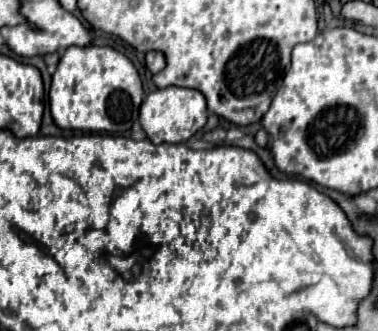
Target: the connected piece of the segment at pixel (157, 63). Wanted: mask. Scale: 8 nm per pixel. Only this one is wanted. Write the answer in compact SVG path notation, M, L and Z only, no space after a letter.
M149 52L149 54L147 54L147 68L149 68L153 74L161 72L161 70L165 68L165 56L163 56L163 52Z

